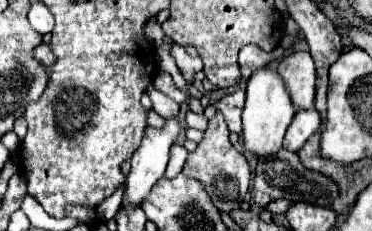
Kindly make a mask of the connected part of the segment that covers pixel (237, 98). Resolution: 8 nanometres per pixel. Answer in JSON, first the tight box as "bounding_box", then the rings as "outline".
{"bounding_box":[204,87,245,133],"outline":[[[245,87],[235,93],[229,93],[225,95],[221,101],[209,105],[207,109],[204,109],[204,115],[209,120],[213,117],[213,113],[221,113],[227,121],[227,127],[235,133],[243,133],[243,127],[241,127],[241,111],[243,111],[243,103],[245,103]]]}

